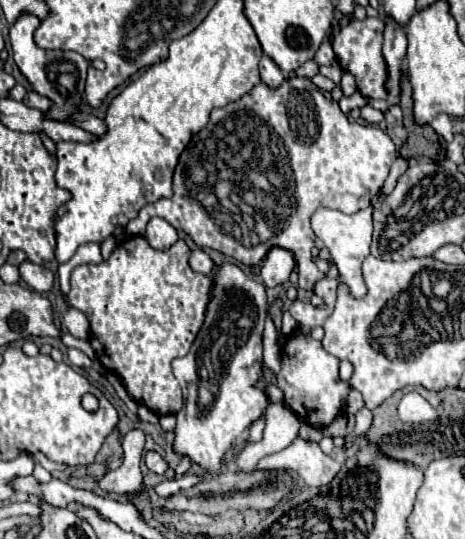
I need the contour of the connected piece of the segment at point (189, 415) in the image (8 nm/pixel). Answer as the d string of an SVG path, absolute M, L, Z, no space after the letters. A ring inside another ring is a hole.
M225 263L223 267L215 267L211 275L215 279L215 287L207 307L205 325L199 331L189 355L181 359L173 359L173 375L179 381L185 397L185 405L181 413L177 413L173 451L181 457L189 457L191 463L197 463L199 467L203 467L207 473L213 473L215 477L223 473L225 453L231 449L235 439L251 423L255 423L267 409L265 393L255 387L255 381L263 375L261 335L263 335L265 317L267 317L267 297L265 297L265 287L259 281L245 277L245 273L237 265Z

